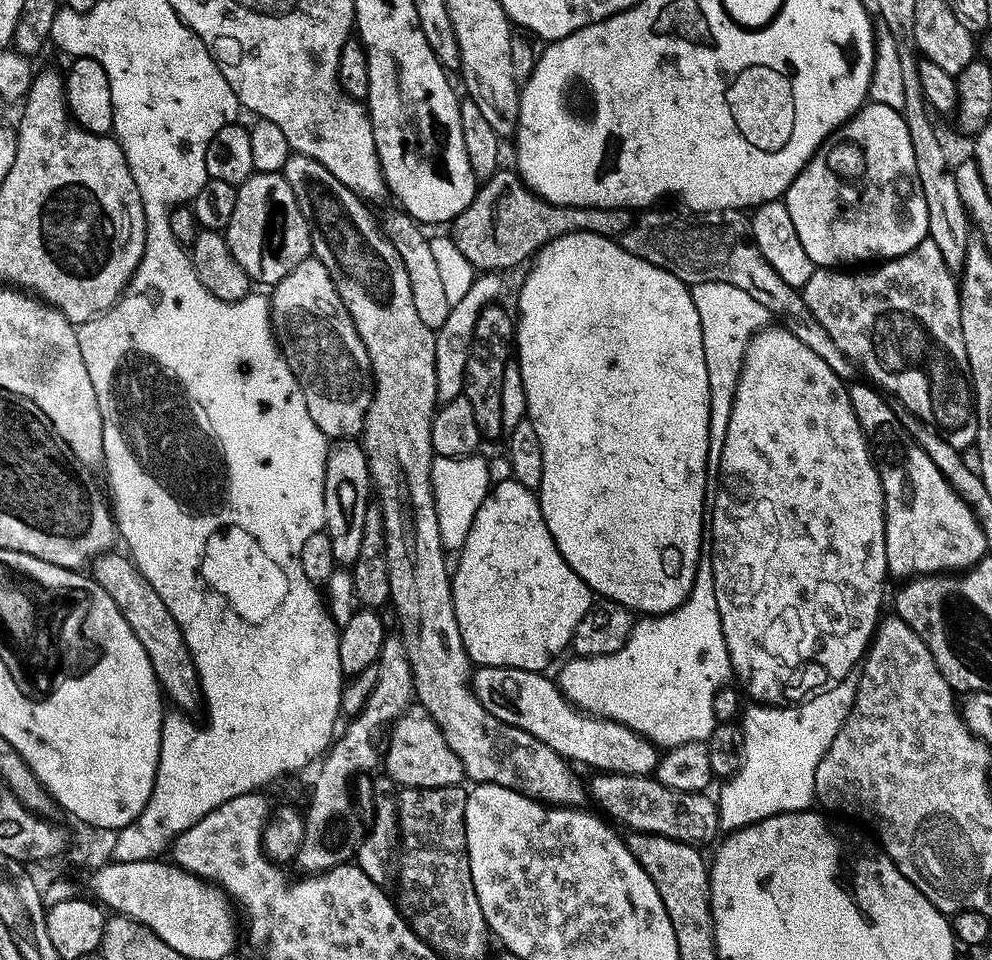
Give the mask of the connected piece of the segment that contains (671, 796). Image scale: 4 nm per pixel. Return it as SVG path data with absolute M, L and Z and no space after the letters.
M601 771L593 776L596 777L593 778L592 784L590 780L591 799L592 796L596 799L595 807L601 813L608 812L604 814L609 821L617 825L625 824L632 832L658 834L680 844L704 846L707 840L717 839L720 832L720 810L717 801L704 796L708 794L703 791L679 792L662 786L659 780L651 775L635 776L632 773Z

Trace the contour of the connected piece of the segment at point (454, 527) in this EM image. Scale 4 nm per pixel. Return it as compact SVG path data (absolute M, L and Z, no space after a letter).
M480 454L459 456L458 458L433 455L432 493L438 514L438 530L445 549L463 548L466 538L470 534L470 526L474 522L474 514L478 514L489 491L488 464L480 457Z

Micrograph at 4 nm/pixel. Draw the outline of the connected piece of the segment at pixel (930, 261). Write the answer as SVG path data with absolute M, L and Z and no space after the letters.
M927 238L914 246L914 250L869 268L872 268L869 272L841 270L839 267L813 270L810 282L806 282L802 289L807 315L812 315L818 327L830 334L834 346L838 346L841 354L857 369L868 371L867 379L877 389L887 393L897 405L904 404L905 410L913 412L917 421L944 431L944 440L950 442L950 446L963 449L970 436L960 431L973 423L974 409L966 346L962 346L957 277L946 266L942 250Z

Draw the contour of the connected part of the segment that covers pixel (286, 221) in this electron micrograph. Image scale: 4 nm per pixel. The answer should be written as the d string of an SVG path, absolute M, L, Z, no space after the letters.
M253 171L236 189L234 215L224 229L224 240L234 254L234 262L246 270L249 281L275 286L298 262L312 255L310 226L298 210L298 198L290 190L290 182L279 171Z

